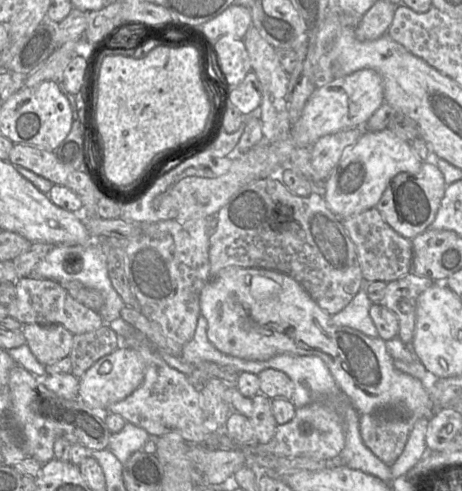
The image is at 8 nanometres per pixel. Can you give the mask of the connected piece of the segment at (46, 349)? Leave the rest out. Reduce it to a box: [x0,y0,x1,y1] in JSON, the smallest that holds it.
[24,324,73,365]

